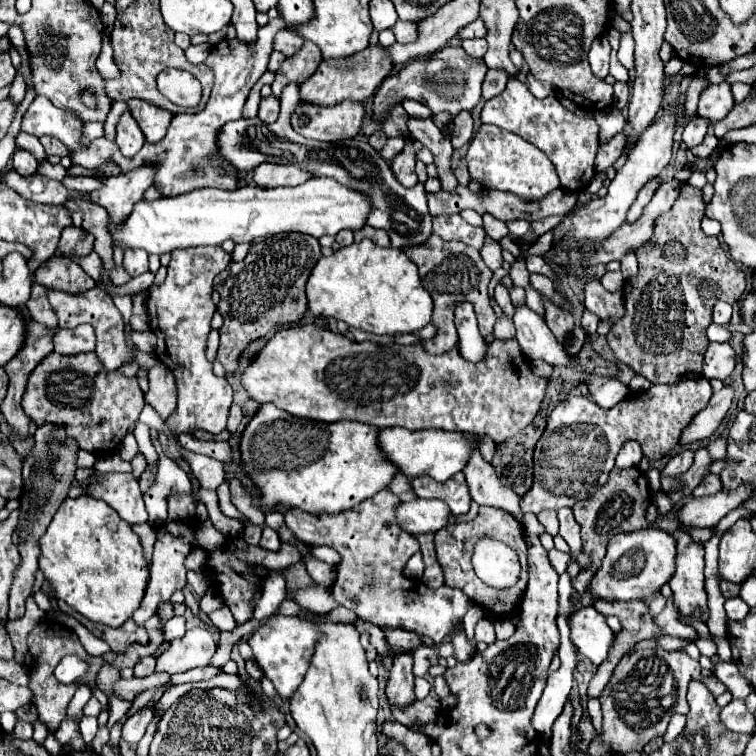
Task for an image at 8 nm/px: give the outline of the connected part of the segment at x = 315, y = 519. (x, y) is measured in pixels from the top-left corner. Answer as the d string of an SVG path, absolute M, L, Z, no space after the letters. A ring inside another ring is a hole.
M383 489L355 509L347 509L345 513L337 515L309 515L301 509L287 509L285 523L307 547L327 545L341 553L343 561L337 565L337 579L333 583L333 597L339 605L353 609L361 619L375 625L403 627L431 637L433 643L441 643L443 637L451 633L453 625L463 619L471 607L471 601L459 589L443 585L441 589L433 591L403 575L403 565L413 553L419 551L419 545L411 533L405 533L397 525L395 509L399 503L401 501L397 495Z

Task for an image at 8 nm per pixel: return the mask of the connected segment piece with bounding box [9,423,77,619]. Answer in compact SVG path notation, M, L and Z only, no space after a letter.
M45 423L35 433L35 447L31 455L23 461L23 479L25 491L21 495L21 519L13 533L13 543L21 553L21 563L13 573L13 585L9 593L9 619L17 619L25 615L25 599L31 593L33 577L37 571L37 557L39 557L39 539L45 535L55 511L65 501L71 481L75 479L75 459L77 459L77 445L67 441L67 445L59 445L65 439L65 429Z

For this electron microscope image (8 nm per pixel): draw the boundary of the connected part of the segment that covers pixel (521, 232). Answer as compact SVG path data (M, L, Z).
M512 220L506 224L510 234L518 237L524 236L530 230L530 222L526 220Z

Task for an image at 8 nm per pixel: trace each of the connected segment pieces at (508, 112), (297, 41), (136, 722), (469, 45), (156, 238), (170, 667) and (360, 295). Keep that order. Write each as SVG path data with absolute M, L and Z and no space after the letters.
M511 79L507 83L507 89L485 103L481 111L483 123L493 123L505 131L511 131L519 135L521 139L529 141L537 149L541 149L549 161L555 165L561 187L569 189L569 193L581 193L587 189L595 175L595 153L599 147L599 127L593 117L577 117L566 109L556 96L551 95L545 99L537 99L531 95L531 91L525 87L525 83Z
M281 29L273 39L273 49L283 53L285 57L297 53L301 49L301 45L303 45L303 37L293 31L287 31L287 29Z
M147 709L137 711L133 717L129 717L123 723L123 741L129 743L129 745L135 745L145 735L145 729L147 729L151 719L153 719L153 715Z
M463 39L461 47L467 51L467 55L481 59L487 51L487 41L485 39Z
M315 177L297 187L263 189L247 185L235 191L207 187L171 199L139 201L129 219L121 227L109 223L109 231L115 245L123 249L145 249L147 253L163 255L185 247L221 245L225 239L253 243L255 239L289 231L307 233L317 239L321 235L337 235L343 229L357 231L367 223L371 209L373 205L367 195L331 177Z
M189 629L181 639L173 639L169 647L157 655L155 673L185 673L195 667L209 665L217 643L207 629Z
M363 239L359 245L353 243L349 247L341 247L329 257L321 257L307 281L307 301L309 301L307 303L309 317L325 315L325 317L345 321L351 327L357 327L375 335L415 333L431 321L431 313L433 313L433 299L423 289L415 263L401 249L377 247L369 239Z

